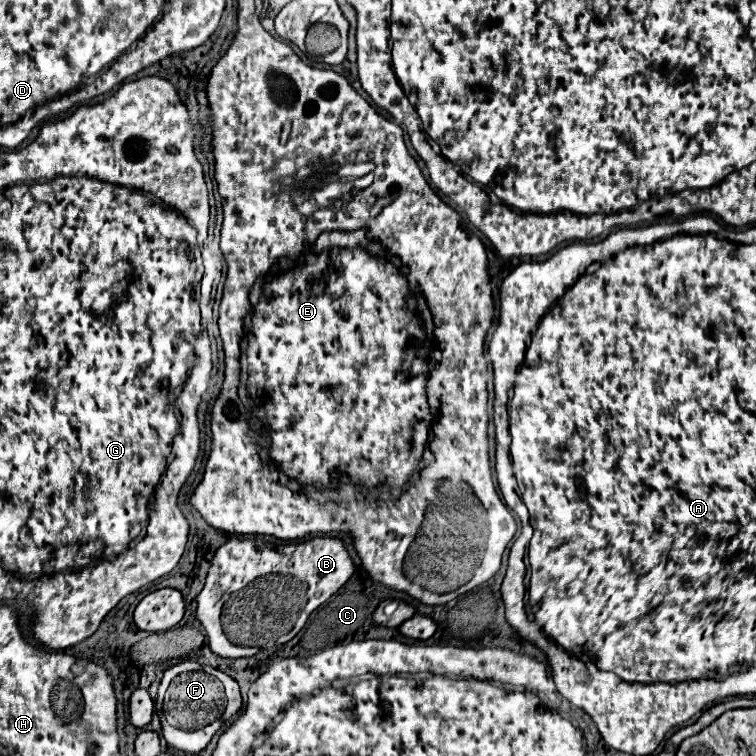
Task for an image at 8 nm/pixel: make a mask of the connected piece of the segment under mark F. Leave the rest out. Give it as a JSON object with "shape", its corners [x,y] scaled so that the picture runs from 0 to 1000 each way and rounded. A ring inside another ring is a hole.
{"shape":[[[241,873],[217,889],[206,929],[206,934],[212,934],[214,952],[225,960],[214,963],[220,981],[230,989],[257,997],[270,992],[278,984],[280,974],[320,937],[315,902],[294,886],[262,878],[257,873]],[[278,958],[280,963],[272,963]]]}

